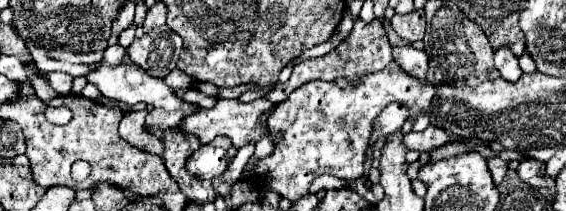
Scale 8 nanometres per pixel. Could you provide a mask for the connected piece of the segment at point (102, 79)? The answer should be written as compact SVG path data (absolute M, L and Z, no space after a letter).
M120 63L118 67L108 67L108 65L102 65L98 71L92 71L86 75L90 83L94 83L100 93L108 99L118 99L118 101L124 101L128 103L130 107L134 107L136 103L146 103L148 107L160 107L164 111L182 111L184 119L188 115L192 115L194 111L198 111L198 105L194 103L186 103L182 101L172 87L166 85L164 79L154 79L152 75L146 75L146 71L142 71L142 67L138 65L132 65L132 63Z

